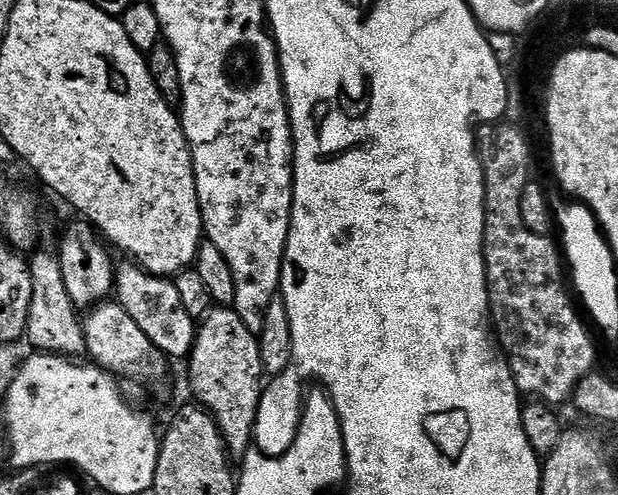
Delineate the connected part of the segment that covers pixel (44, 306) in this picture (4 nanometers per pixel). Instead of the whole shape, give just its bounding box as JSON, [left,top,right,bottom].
[25,250,87,357]

